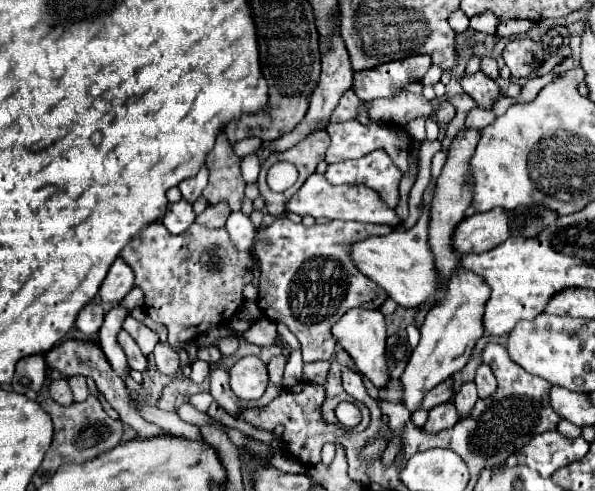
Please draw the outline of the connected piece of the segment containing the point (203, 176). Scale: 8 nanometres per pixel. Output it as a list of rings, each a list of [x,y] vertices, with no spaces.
[[[201,167],[201,171],[195,177],[189,177],[179,183],[179,191],[183,193],[183,199],[187,203],[195,203],[201,197],[205,185],[207,185],[207,169]]]

